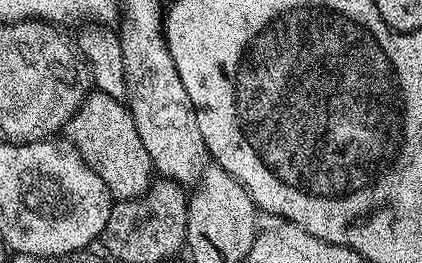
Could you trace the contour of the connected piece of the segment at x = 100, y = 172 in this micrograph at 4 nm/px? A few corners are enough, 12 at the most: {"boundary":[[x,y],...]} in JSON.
{"boundary":[[90,92],[67,125],[117,200],[136,200],[153,161],[120,98]]}

